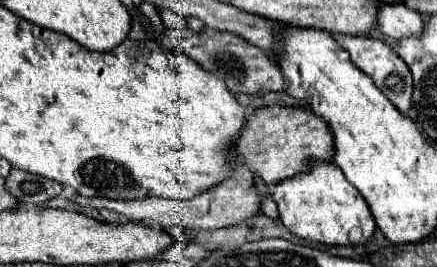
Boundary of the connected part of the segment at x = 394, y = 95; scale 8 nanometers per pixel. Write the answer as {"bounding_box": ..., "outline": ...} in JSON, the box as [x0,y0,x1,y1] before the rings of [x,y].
{"bounding_box":[333,34,413,112],"outline":[[[337,34],[333,36],[343,50],[349,52],[351,62],[363,70],[365,74],[371,76],[373,84],[397,106],[399,112],[407,112],[411,108],[411,94],[413,94],[413,76],[407,68],[407,64],[395,54],[395,50],[391,46],[387,46],[385,42],[371,38],[371,36],[345,36],[345,34]]]}

